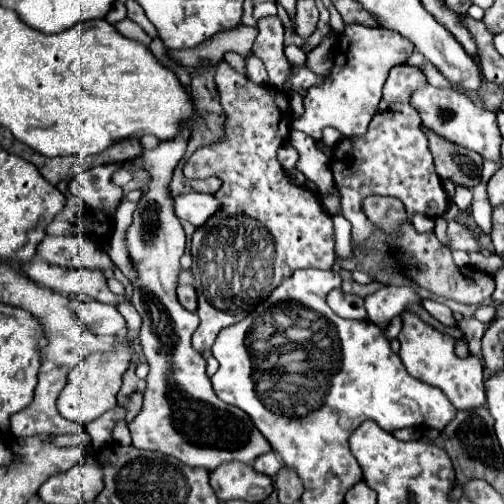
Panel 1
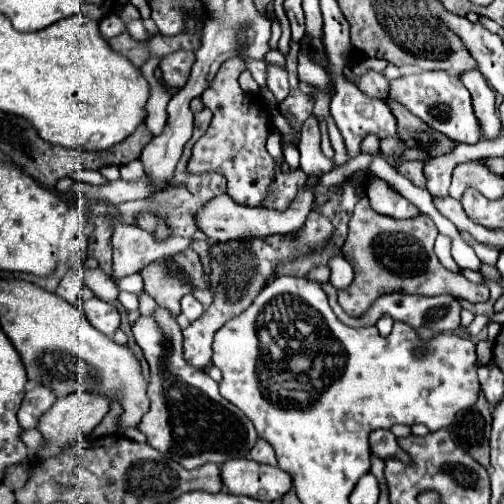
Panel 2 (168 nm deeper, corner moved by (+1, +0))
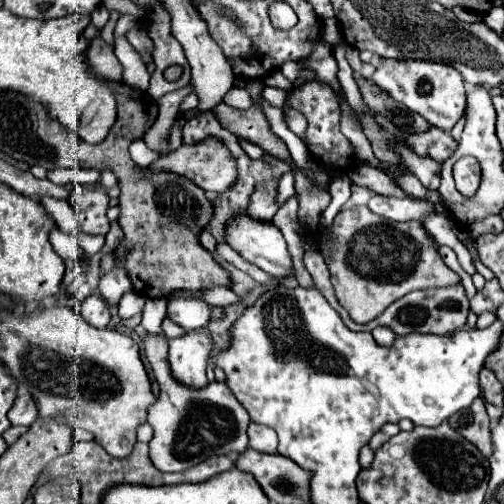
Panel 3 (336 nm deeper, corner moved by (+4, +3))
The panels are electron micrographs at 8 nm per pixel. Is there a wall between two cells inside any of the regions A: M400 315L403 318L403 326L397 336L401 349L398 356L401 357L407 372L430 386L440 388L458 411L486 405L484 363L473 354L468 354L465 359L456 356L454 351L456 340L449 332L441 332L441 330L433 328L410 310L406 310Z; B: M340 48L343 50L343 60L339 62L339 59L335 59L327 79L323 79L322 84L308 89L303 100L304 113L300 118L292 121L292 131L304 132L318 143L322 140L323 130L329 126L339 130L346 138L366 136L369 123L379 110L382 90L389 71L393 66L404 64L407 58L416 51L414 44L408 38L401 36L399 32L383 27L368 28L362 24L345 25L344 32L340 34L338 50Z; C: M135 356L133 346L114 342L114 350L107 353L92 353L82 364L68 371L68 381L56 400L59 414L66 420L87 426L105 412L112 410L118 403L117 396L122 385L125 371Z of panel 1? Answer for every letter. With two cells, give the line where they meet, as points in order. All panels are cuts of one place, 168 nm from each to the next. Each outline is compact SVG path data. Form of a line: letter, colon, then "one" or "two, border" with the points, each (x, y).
A: one
B: one
C: one

